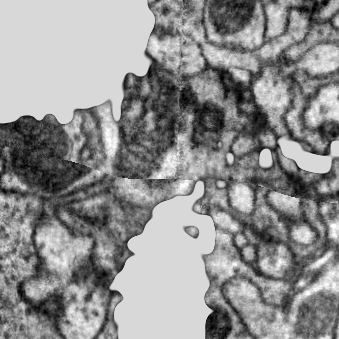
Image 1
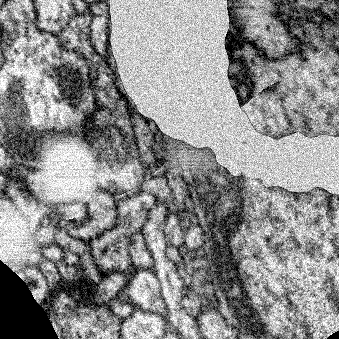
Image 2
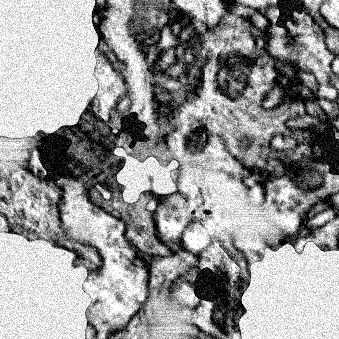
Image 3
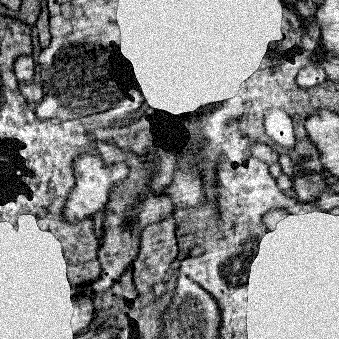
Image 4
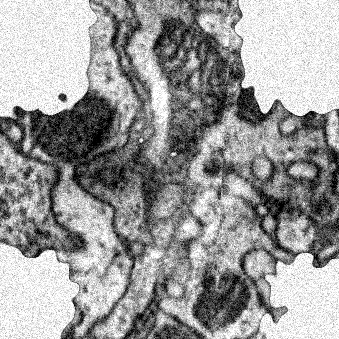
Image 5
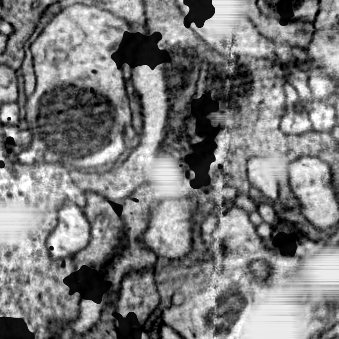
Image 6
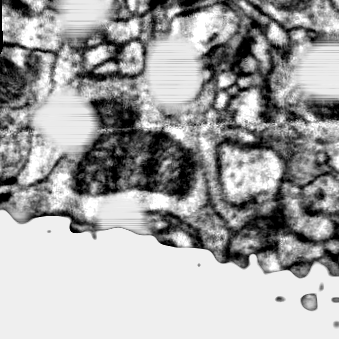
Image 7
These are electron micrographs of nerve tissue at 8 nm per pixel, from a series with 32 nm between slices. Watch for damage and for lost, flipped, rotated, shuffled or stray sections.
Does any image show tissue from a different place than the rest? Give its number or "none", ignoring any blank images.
2

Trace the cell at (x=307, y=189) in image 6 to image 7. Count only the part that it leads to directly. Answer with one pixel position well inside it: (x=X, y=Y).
(x=191, y=35)

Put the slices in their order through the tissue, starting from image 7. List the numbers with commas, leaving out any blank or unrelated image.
7, 6, 4, 1, 5, 3

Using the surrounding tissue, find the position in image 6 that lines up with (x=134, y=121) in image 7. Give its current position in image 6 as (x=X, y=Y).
(x=233, y=117)

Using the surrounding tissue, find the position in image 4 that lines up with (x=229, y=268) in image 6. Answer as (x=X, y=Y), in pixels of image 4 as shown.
(x=248, y=221)

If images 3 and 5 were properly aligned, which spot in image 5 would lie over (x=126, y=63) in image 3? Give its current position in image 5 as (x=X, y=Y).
(x=149, y=82)

